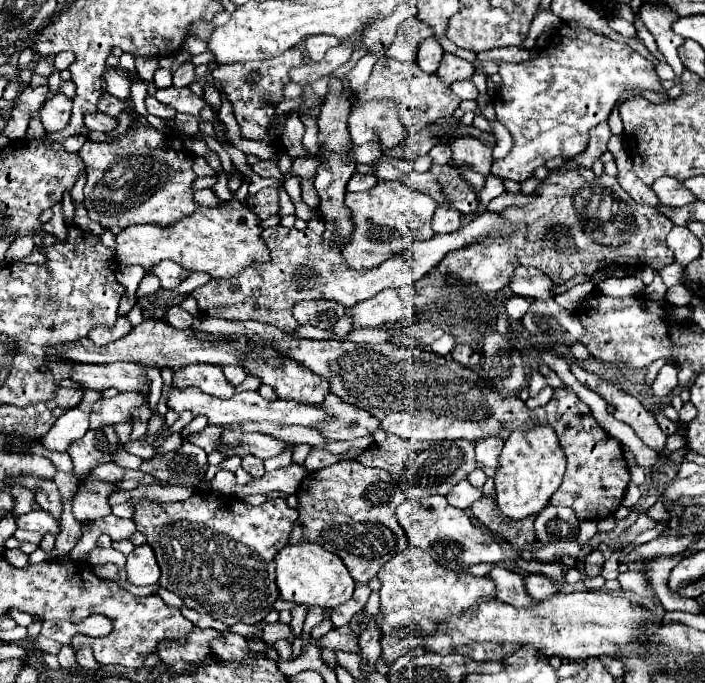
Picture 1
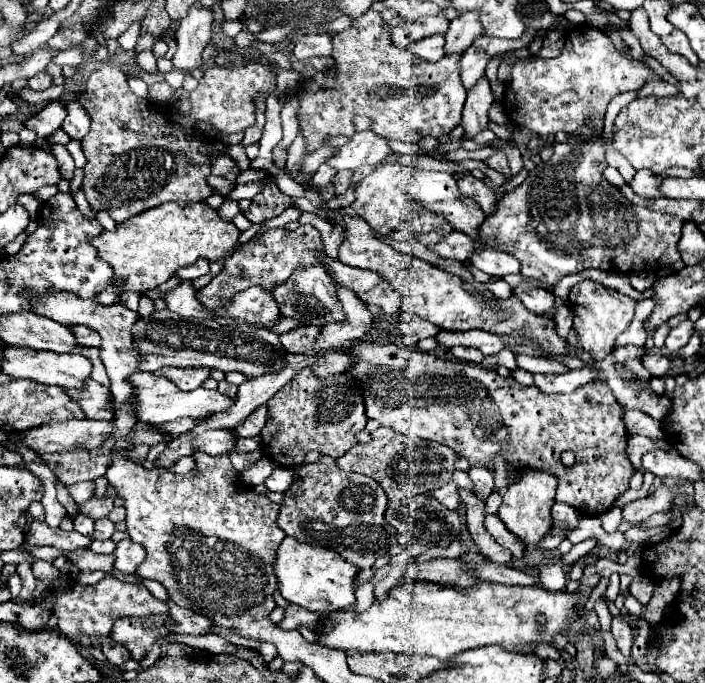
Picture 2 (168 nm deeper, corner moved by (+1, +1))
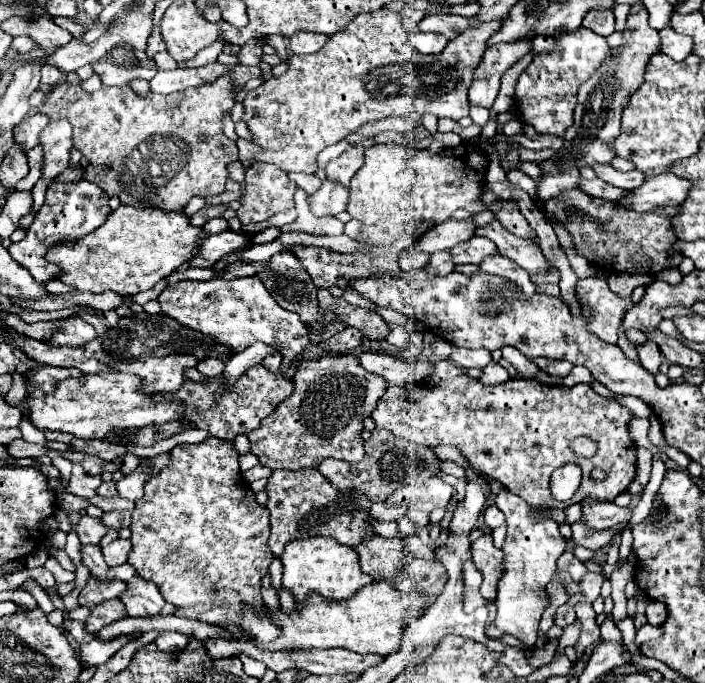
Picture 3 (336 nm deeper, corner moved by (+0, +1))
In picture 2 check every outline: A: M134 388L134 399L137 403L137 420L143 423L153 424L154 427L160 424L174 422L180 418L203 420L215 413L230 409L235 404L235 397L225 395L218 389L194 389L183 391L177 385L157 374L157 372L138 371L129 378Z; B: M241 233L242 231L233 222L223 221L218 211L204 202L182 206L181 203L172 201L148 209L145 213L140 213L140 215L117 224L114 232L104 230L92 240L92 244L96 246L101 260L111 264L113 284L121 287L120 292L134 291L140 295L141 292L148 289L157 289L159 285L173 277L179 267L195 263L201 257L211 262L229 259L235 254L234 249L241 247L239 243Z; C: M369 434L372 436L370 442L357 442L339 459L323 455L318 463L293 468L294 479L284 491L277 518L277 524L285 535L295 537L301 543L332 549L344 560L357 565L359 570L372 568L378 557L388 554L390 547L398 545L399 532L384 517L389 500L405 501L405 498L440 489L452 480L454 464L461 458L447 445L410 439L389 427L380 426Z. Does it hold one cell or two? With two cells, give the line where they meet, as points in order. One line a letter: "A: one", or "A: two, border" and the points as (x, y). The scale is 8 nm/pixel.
A: one
B: one
C: two, border (335, 459), (335, 462), (346, 471), (360, 472), (371, 476), (383, 488), (388, 500)

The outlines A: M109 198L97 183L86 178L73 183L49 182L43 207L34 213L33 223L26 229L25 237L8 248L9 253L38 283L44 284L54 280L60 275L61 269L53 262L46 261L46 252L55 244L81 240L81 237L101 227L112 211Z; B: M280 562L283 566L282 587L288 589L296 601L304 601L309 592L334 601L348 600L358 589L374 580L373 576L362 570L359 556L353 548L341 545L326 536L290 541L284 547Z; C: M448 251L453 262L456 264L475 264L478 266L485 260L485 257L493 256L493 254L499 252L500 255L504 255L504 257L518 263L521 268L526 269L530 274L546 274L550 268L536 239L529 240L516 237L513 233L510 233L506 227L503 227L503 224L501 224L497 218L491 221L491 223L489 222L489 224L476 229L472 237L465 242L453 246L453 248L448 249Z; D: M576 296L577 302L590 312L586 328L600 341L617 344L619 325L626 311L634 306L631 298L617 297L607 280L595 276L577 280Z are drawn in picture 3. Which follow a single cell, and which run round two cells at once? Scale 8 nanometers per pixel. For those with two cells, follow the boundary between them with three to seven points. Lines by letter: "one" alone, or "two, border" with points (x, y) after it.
A: one
B: one
C: two, border (473, 234), (488, 238), (498, 251)
D: one

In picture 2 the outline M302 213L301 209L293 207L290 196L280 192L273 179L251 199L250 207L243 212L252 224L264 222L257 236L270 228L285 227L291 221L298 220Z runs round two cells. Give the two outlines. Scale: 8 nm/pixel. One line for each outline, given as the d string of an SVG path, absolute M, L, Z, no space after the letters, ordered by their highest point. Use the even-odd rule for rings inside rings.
M273 179L260 194L251 199L250 207L243 214L252 224L261 224L269 219L276 218L287 208L293 207L290 196L281 193Z
M294 207L287 208L283 213L278 215L278 217L267 220L262 228L259 229L257 236L260 236L261 233L264 233L264 231L270 228L285 227L285 225L291 221L298 220L302 213L303 211L301 209Z

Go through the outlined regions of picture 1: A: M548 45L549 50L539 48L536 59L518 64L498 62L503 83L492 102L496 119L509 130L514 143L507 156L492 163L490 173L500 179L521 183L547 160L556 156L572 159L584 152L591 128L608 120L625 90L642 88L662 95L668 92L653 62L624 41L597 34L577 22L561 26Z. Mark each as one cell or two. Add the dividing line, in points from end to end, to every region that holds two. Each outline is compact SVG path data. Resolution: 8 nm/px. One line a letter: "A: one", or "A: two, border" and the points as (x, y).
A: one

